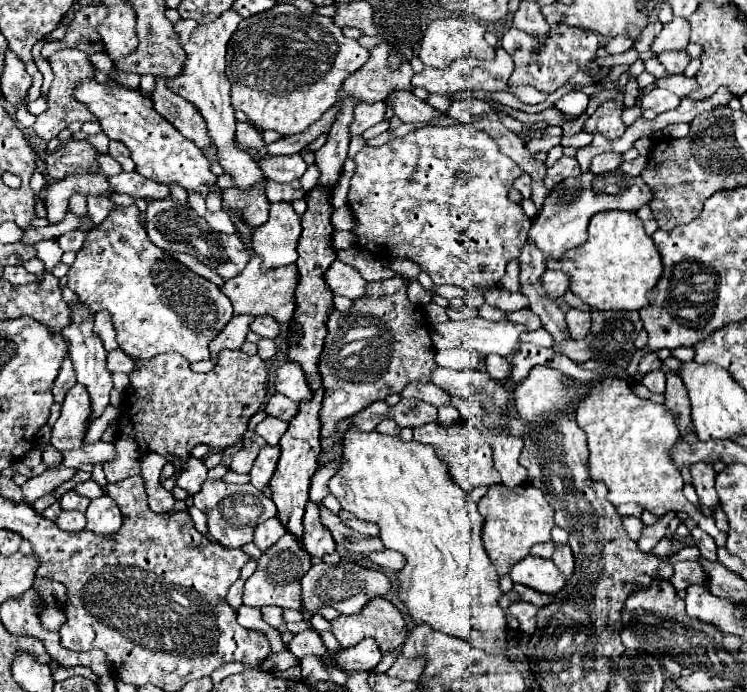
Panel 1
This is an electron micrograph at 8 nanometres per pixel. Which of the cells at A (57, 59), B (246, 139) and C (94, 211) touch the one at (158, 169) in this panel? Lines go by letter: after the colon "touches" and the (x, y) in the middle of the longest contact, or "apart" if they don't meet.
A: touches (81, 102)
B: apart
C: apart

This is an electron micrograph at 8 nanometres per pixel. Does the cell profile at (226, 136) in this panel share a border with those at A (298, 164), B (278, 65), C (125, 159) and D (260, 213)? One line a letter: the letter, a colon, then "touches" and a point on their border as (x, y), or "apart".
A: touches (261, 170)
B: touches (225, 66)
C: apart
D: touches (248, 189)

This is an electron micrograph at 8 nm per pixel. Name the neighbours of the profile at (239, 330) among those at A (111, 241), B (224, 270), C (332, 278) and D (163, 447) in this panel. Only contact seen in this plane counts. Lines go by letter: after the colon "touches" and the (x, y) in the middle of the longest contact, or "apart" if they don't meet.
A: touches (216, 335)
B: apart
C: apart
D: touches (226, 349)

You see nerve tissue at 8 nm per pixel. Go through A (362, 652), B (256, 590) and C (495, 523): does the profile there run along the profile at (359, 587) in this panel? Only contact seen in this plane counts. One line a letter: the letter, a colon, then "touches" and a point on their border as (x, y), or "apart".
A: apart
B: touches (300, 585)
C: apart

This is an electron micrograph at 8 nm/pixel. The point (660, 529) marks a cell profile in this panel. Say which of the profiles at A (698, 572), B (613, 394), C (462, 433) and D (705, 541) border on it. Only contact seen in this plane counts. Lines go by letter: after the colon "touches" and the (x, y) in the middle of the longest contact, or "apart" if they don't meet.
A: apart
B: touches (668, 512)
C: apart
D: apart

